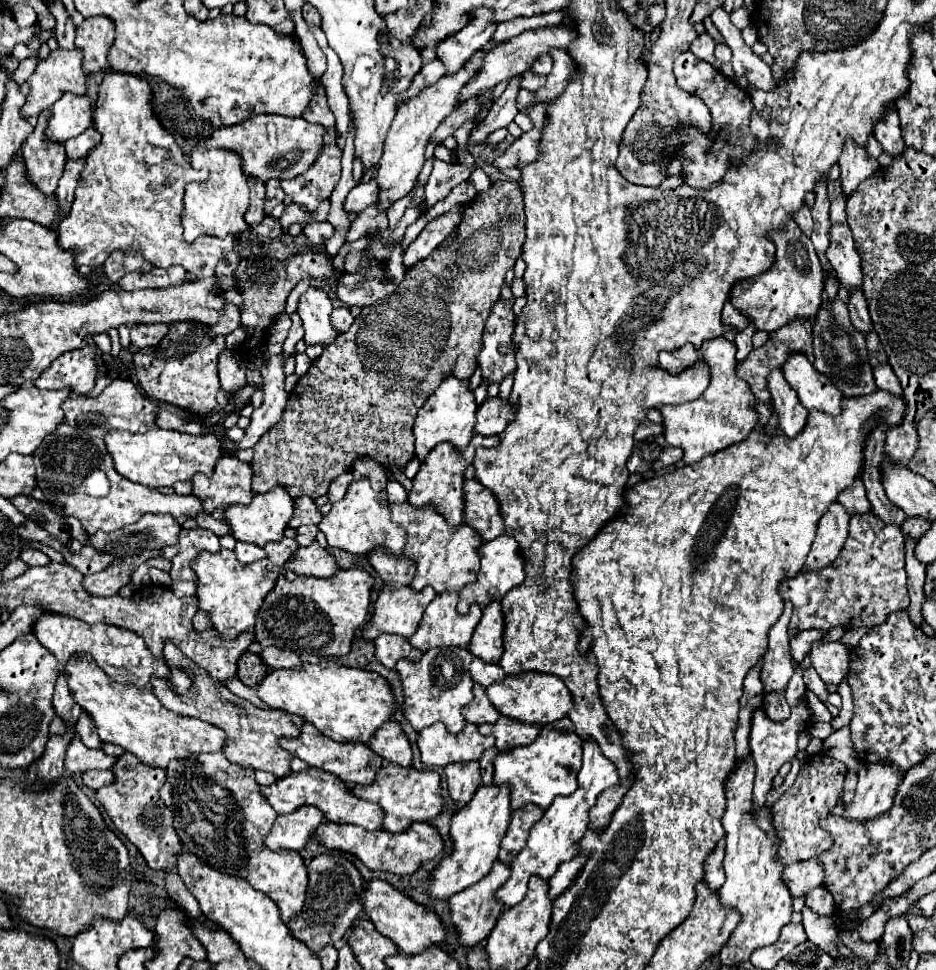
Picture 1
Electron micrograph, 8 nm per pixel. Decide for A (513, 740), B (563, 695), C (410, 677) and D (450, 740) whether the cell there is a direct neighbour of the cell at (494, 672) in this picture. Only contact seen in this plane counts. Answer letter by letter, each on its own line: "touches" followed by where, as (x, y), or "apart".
A: apart
B: touches (497, 682)
C: touches (469, 671)
D: apart

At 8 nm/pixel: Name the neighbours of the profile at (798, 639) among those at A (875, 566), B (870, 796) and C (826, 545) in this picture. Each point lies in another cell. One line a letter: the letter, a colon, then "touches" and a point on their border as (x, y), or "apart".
A: touches (809, 629)
B: apart
C: apart

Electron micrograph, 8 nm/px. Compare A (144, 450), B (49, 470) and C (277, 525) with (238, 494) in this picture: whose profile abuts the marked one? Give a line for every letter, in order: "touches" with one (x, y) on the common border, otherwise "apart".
A: touches (213, 469)
B: touches (199, 499)
C: touches (242, 503)

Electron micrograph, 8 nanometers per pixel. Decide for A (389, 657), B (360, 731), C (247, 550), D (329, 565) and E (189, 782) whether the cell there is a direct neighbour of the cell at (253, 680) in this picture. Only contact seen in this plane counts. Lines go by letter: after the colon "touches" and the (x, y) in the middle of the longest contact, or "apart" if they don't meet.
A: apart
B: touches (263, 679)
C: apart
D: apart
E: apart

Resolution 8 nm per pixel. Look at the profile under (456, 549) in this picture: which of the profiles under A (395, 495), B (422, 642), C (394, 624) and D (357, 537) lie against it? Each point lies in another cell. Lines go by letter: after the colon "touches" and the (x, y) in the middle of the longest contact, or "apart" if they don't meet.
A: touches (399, 503)
B: touches (449, 590)
C: touches (424, 587)
D: touches (400, 526)

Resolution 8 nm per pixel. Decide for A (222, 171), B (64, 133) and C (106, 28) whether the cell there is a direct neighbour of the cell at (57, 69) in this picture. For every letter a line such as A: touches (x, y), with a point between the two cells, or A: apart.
A: apart
B: touches (63, 94)
C: touches (82, 59)

